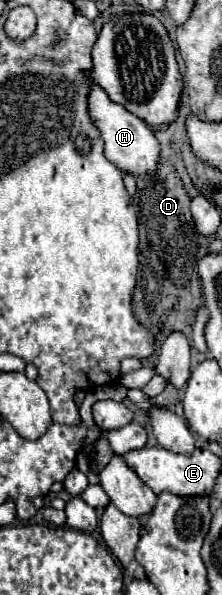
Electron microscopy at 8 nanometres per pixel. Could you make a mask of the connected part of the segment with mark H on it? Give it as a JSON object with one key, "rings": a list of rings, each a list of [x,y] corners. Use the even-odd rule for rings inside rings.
{"rings":[[[92,85],[92,91],[88,95],[88,109],[90,109],[92,121],[102,133],[104,155],[110,163],[114,163],[124,173],[132,173],[134,177],[150,177],[156,173],[158,161],[160,161],[160,141],[142,119],[136,119],[122,105],[112,103],[106,91],[98,85]]]}

